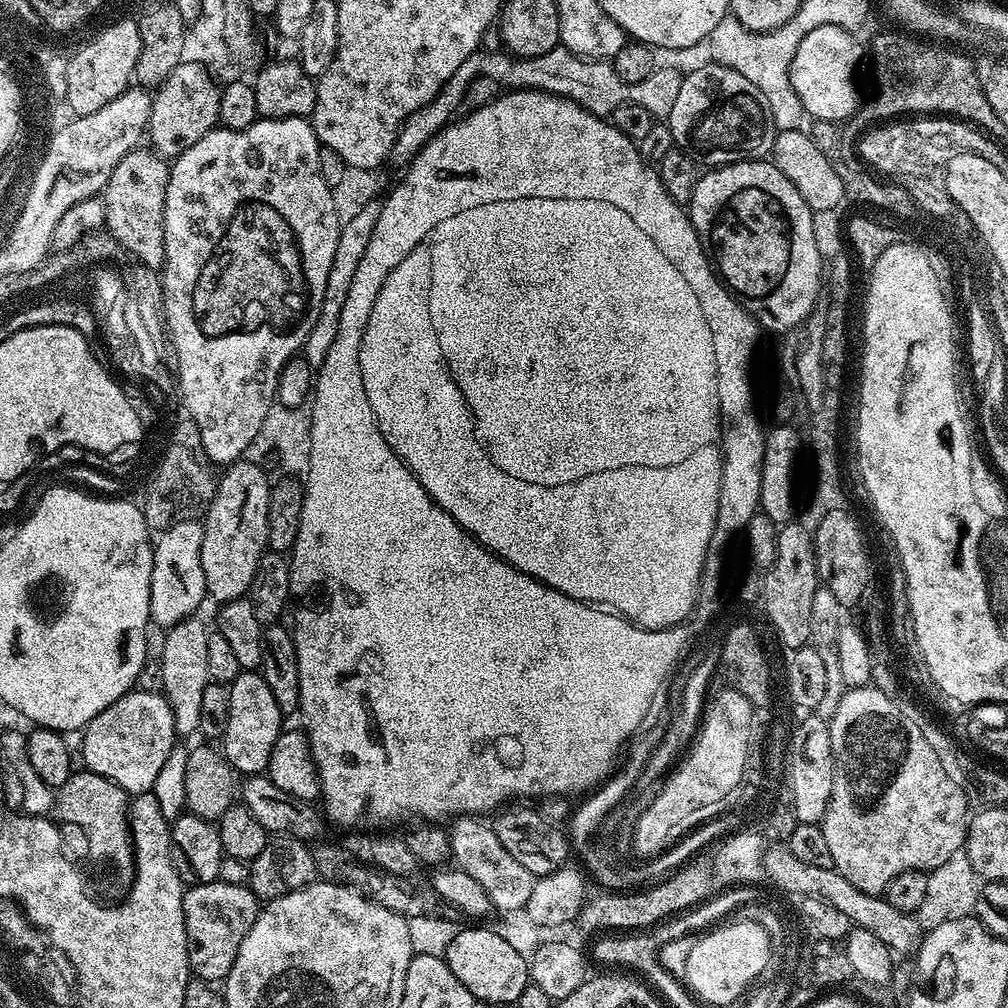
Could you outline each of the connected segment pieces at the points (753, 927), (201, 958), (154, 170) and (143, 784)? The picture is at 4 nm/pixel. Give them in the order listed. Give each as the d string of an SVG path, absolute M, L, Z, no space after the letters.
M724 922L705 931L700 936L700 941L691 951L690 958L687 959L684 980L687 987L701 1001L704 999L708 1004L727 1006L735 1000L741 999L745 995L743 992L759 976L765 975L766 964L770 957L771 938L764 929L763 923Z
M217 878L210 884L191 885L184 893L189 973L197 980L224 981L234 966L234 958L238 958L238 946L242 946L242 938L254 926L261 907L251 888L243 884L227 884Z
M133 147L108 173L102 189L106 232L139 263L155 270L164 267L164 211L170 164L151 147Z
M139 690L127 692L118 698L118 702L106 706L102 714L98 714L82 729L80 738L83 767L110 778L133 797L151 793L162 765L178 744L170 702L161 693Z

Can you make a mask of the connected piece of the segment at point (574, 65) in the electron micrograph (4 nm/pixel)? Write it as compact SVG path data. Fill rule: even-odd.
M563 44L556 45L554 50L546 54L513 57L507 62L512 65L514 78L513 91L540 91L555 96L562 96L580 104L595 116L610 118L619 106L634 104L645 107L652 117L658 120L667 119L671 107L682 88L683 73L676 69L660 69L652 72L644 82L625 82L618 75L611 61L580 58L573 49Z

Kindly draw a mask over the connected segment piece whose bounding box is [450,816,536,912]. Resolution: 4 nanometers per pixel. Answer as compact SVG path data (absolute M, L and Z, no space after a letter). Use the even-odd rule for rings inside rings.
M462 816L451 825L453 828L450 828L450 839L455 863L466 874L470 874L470 878L476 879L481 884L482 890L490 894L493 905L499 911L500 908L504 912L516 912L519 908L520 911L527 909L530 890L534 890L536 885L533 874L502 846L493 825L488 822L483 824L480 820L483 819Z

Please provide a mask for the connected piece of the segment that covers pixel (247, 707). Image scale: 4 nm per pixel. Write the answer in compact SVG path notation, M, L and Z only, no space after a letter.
M256 670L241 671L240 677L228 685L230 690L230 723L222 738L222 751L233 769L244 776L263 773L270 762L270 750L278 742L282 731L282 713L270 686L266 686L263 675Z

